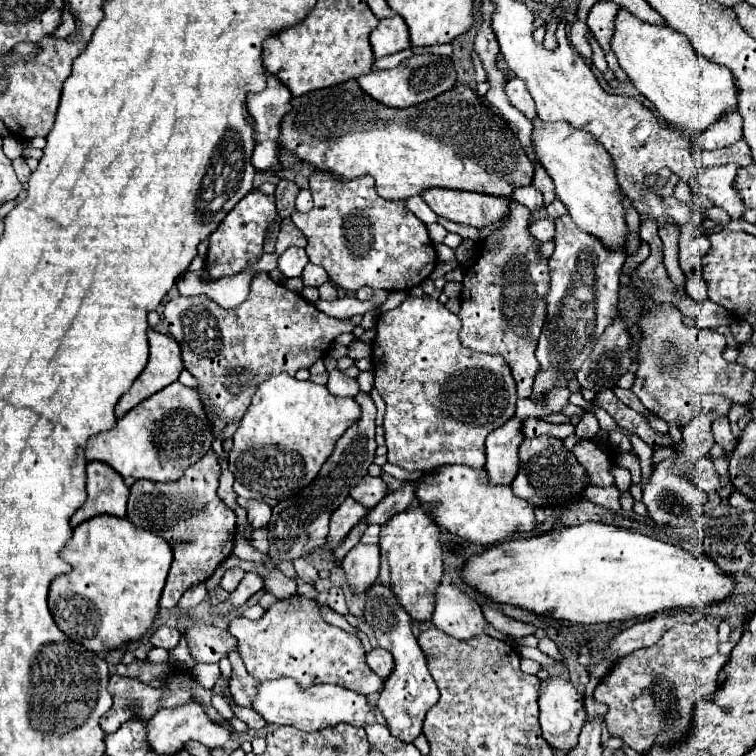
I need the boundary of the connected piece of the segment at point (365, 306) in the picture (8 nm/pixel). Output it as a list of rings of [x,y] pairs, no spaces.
[[[374,291],[372,299],[368,301],[360,301],[356,297],[344,297],[344,299],[334,299],[334,301],[316,301],[316,309],[326,313],[328,317],[334,319],[352,319],[356,315],[366,315],[370,311],[376,311],[384,305],[384,301],[390,297],[388,291]]]

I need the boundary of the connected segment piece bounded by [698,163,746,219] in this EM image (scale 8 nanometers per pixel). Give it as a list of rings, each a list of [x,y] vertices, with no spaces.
[[[716,165],[708,171],[700,173],[700,189],[698,193],[712,199],[716,207],[722,207],[732,219],[740,219],[746,211],[744,203],[740,201],[736,189],[732,187],[732,179],[736,175],[738,165]]]

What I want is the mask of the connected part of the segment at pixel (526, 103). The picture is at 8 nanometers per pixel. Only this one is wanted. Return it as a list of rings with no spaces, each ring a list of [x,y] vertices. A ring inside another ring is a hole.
[[[512,75],[512,77],[508,79],[508,83],[506,83],[506,95],[508,95],[508,101],[510,101],[518,111],[522,111],[528,119],[536,117],[534,101],[532,101],[532,97],[530,97],[530,93],[528,93],[528,89],[526,89],[526,85],[524,85],[524,81],[522,81],[520,77]]]

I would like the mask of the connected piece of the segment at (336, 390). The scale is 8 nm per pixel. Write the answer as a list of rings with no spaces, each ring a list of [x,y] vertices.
[[[332,371],[326,387],[328,387],[330,393],[334,393],[336,397],[356,397],[356,393],[360,391],[360,389],[358,389],[358,381],[352,379],[352,377],[348,377],[348,375],[342,373],[342,371]]]

